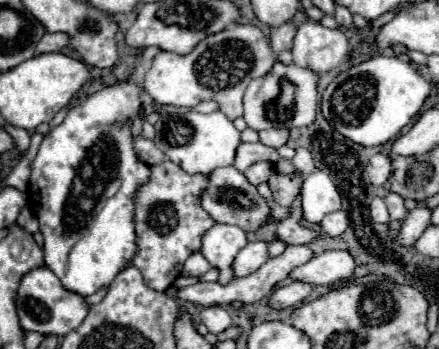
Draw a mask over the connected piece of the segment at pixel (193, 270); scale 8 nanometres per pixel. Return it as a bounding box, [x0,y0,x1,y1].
[182,252,212,276]

